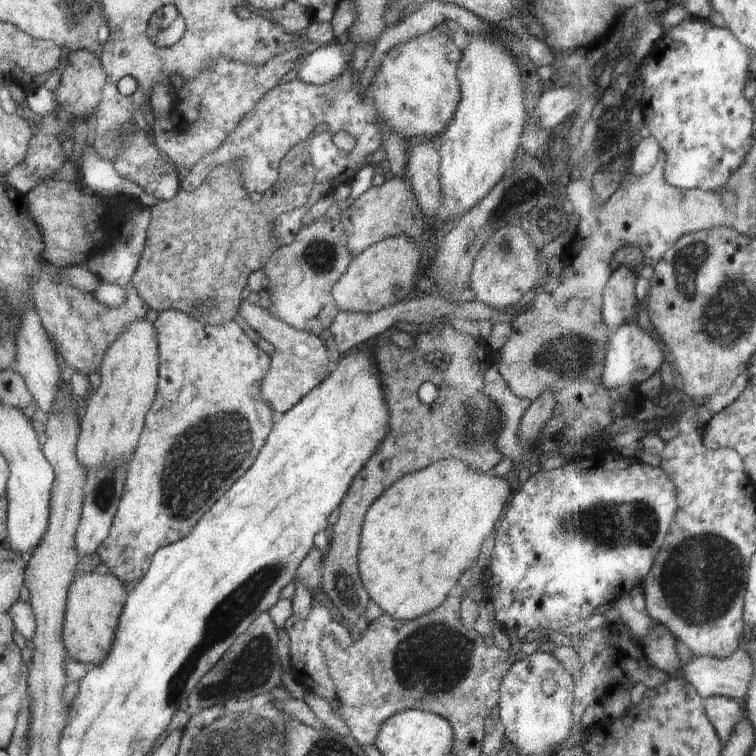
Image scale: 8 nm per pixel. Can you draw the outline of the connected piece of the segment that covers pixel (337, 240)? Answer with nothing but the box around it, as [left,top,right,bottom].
[262,214,351,335]

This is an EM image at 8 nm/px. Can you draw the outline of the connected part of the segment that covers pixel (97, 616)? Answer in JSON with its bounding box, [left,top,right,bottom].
[65,573,131,667]

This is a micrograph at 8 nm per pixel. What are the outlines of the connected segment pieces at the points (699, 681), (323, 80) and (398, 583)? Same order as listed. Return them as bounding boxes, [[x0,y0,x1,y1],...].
[[679,647,755,701],[297,40,356,85],[359,458,510,621]]

